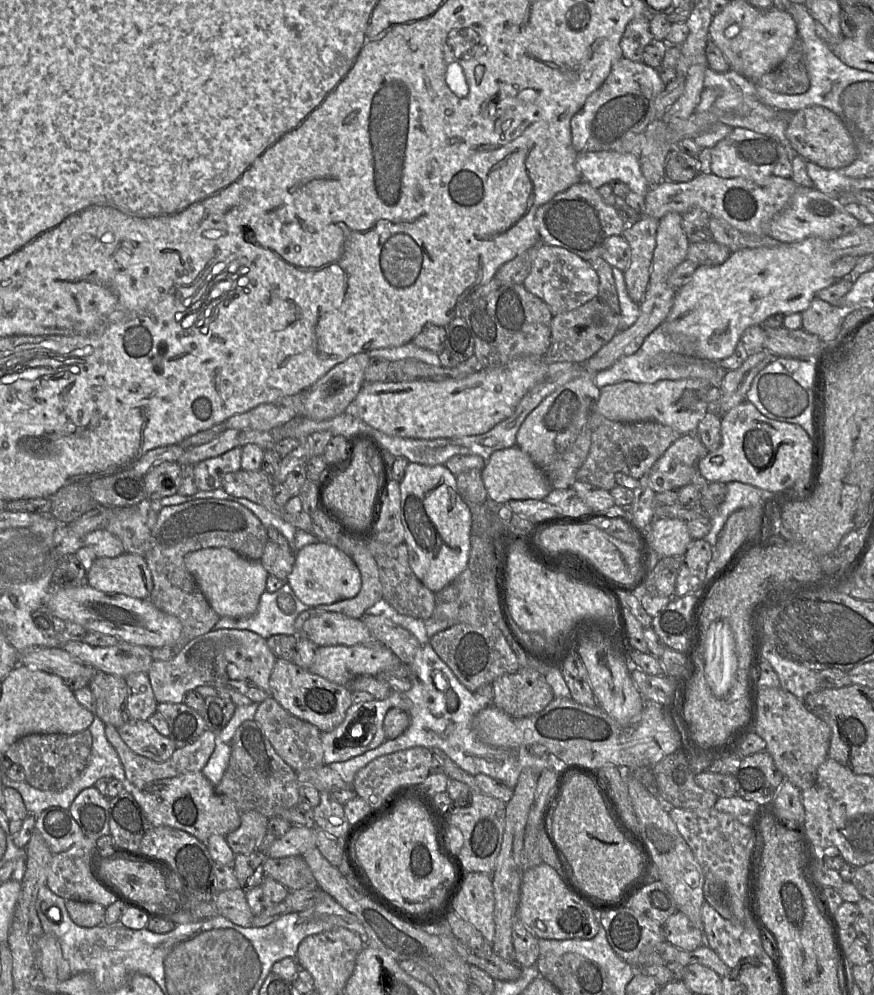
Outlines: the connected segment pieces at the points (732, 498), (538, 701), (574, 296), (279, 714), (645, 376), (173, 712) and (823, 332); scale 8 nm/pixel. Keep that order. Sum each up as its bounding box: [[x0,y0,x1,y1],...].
[[704,482,767,548],[493,667,554,718],[522,244,599,315],[254,696,324,771],[595,322,680,389],[156,703,206,748],[802,297,845,344]]

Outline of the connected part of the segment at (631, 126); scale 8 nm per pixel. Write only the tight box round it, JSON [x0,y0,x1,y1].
[571,57,665,153]

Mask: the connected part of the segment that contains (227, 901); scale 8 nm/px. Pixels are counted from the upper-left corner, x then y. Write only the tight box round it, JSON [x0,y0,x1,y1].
[215,887,254,927]

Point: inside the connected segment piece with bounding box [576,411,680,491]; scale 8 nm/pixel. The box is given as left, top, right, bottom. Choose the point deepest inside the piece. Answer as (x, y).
(633, 448)

